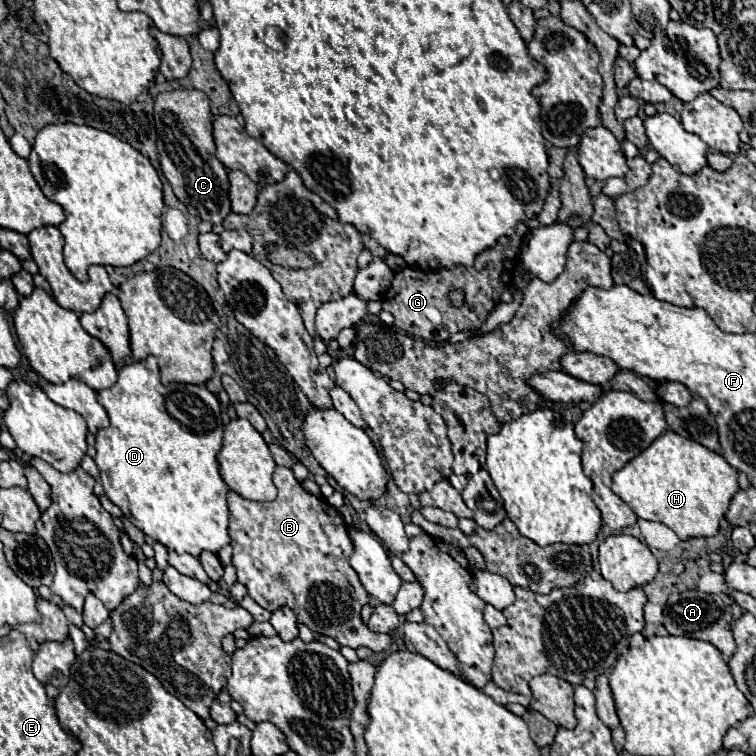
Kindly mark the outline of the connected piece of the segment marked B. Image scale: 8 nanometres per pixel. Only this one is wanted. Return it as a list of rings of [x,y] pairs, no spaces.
[[[277,466],[273,472],[273,482],[277,486],[277,498],[271,502],[253,502],[237,492],[227,494],[229,504],[229,536],[233,546],[231,564],[237,570],[237,578],[241,584],[247,586],[249,596],[265,610],[277,610],[281,606],[289,606],[299,622],[303,622],[311,632],[325,634],[335,638],[343,646],[359,648],[367,646],[373,652],[389,650],[393,636],[391,634],[377,634],[371,632],[361,622],[361,608],[369,602],[369,594],[365,592],[363,584],[359,582],[357,572],[349,568],[349,552],[353,552],[353,544],[349,540],[347,528],[343,528],[341,514],[329,506],[325,500],[305,492],[305,488],[297,482],[291,468]]]

